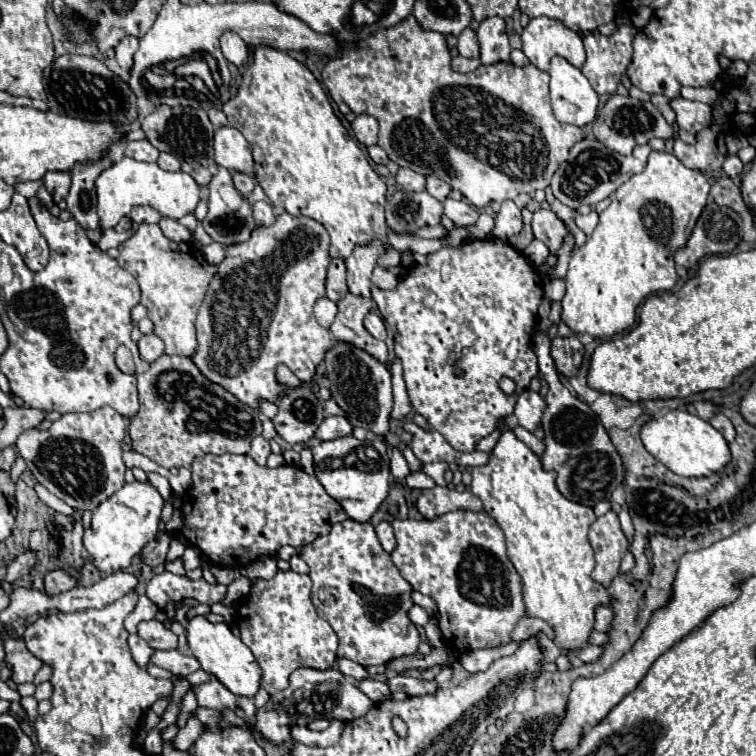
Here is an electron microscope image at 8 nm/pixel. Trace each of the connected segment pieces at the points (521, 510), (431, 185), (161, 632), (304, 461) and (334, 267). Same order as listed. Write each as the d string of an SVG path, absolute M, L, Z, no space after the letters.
M504 429L500 441L492 449L490 461L484 467L472 469L470 491L484 503L484 511L500 525L506 537L508 559L516 567L522 579L522 597L528 617L540 617L554 629L554 643L560 649L584 649L588 647L588 637L594 627L594 611L598 605L612 605L612 597L602 583L592 579L594 571L594 551L588 543L588 529L596 521L590 507L582 503L572 503L556 489L556 473L544 471L540 459L510 431Z
M428 177L426 189L428 189L428 193L430 193L432 197L436 197L438 201L444 201L444 199L448 197L448 193L452 191L452 187L448 187L448 183L444 183L444 181L438 179L438 177Z
M150 619L138 623L138 635L152 647L152 649L176 649L178 637L164 627L162 621Z
M304 447L304 449L300 451L300 467L302 467L306 473L315 476L313 456L308 447Z
M332 259L326 277L326 295L332 301L340 301L348 293L346 287L346 265L342 259Z

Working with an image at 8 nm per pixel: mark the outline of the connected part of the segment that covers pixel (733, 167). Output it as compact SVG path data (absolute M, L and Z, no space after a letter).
M728 155L722 169L732 179L737 179L742 173L744 164L737 155Z

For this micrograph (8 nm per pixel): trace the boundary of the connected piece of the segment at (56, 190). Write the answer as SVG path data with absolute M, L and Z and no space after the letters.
M50 171L44 175L44 187L52 193L54 203L66 199L68 189L70 189L70 173L66 171Z

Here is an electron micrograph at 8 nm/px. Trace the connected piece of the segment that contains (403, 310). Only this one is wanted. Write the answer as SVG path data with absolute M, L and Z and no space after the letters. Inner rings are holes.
M496 237L472 239L472 241L462 243L458 247L442 247L440 251L430 253L426 257L426 265L418 265L416 263L412 269L406 271L404 277L400 277L398 285L394 289L390 289L390 291L384 291L384 289L378 289L378 287L372 285L372 299L376 301L378 311L380 311L382 319L384 319L384 323L394 333L394 351L396 351L396 357L400 359L400 363L402 363L402 367L404 367L404 381L406 381L408 397L410 397L410 403L412 403L414 411L424 415L428 419L428 423L432 425L432 429L442 433L446 437L446 441L456 451L466 451L466 453L476 451L476 443L482 437L490 435L502 419L512 415L514 403L516 403L518 395L524 389L528 389L532 377L538 375L538 359L536 359L536 355L532 351L530 339L532 339L532 335L536 331L536 311L538 311L538 305L540 305L542 297L544 297L544 289L542 289L542 279L540 279L536 267L524 257L522 251L514 249L512 245L508 245L506 239L496 239ZM502 377L510 377L516 383L516 391L512 395L506 395L500 389L500 379Z

